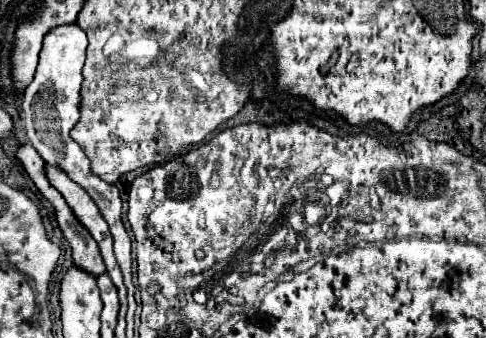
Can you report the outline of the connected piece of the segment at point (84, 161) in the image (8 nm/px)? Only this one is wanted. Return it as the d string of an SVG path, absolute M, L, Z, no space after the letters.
M77 24L57 26L53 28L45 40L39 54L39 66L35 72L33 82L25 88L23 96L23 112L21 118L27 128L27 138L31 146L37 150L37 154L45 160L47 166L55 166L63 170L73 182L77 182L97 204L99 212L103 214L105 222L109 224L111 236L115 240L115 258L117 264L123 270L125 286L129 290L129 304L133 306L133 292L135 286L131 282L131 240L129 234L121 222L121 196L119 190L113 184L103 182L99 176L91 172L89 158L83 154L77 142L71 140L69 132L79 122L79 104L81 104L81 82L83 82L83 62L85 62L85 48L87 48L87 36Z

